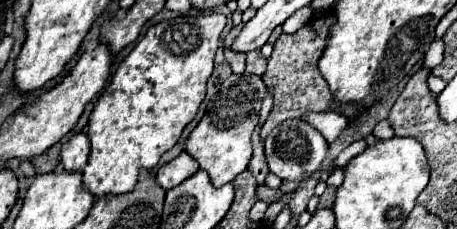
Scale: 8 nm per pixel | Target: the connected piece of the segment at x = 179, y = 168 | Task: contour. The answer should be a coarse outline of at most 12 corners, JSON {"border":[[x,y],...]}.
{"border":[[186,152],[158,170],[164,190],[176,188],[198,170]]}

